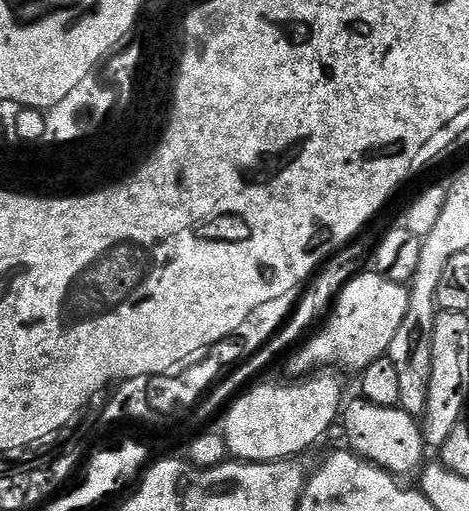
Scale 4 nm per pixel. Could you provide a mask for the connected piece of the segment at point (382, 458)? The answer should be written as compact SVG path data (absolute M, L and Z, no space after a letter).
M355 396L345 403L340 414L340 426L346 429L349 449L360 455L366 462L387 470L389 474L403 476L413 470L421 471L424 466L422 457L428 453L426 441L422 438L419 419L413 418L402 407L372 404L364 397Z

